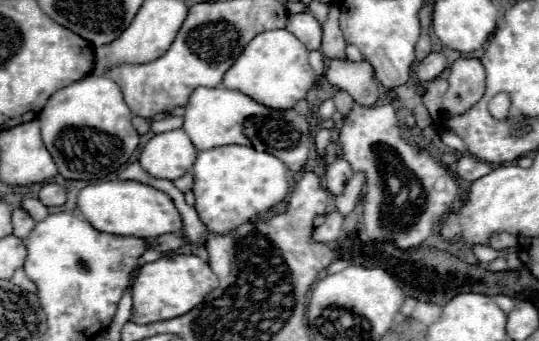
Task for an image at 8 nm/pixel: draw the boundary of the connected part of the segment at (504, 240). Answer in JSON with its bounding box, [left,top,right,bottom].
[490,233,518,249]

